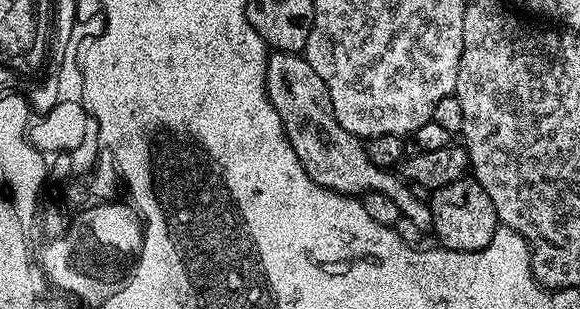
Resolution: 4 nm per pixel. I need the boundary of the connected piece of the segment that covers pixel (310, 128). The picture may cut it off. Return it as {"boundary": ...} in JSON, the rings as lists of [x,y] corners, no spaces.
{"boundary":[[[276,51],[270,52],[269,67],[271,70],[269,96],[275,109],[279,111],[291,147],[307,173],[322,185],[326,185],[327,188],[337,190],[338,193],[360,195],[370,193],[370,191],[379,191],[383,195],[387,195],[389,199],[395,199],[402,218],[414,222],[423,235],[428,234],[433,228],[433,216],[429,210],[429,201],[425,199],[420,201],[416,197],[418,194],[396,172],[375,167],[375,163],[371,163],[371,159],[367,159],[367,151],[362,138],[351,135],[339,123],[339,119],[335,119],[331,107],[331,95],[327,91],[327,83],[323,83],[323,79],[319,75],[315,75],[315,67],[311,67],[311,63],[307,63],[304,56]]]}

